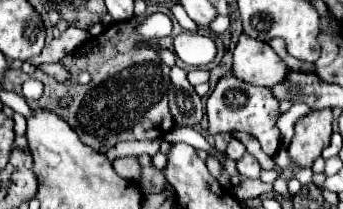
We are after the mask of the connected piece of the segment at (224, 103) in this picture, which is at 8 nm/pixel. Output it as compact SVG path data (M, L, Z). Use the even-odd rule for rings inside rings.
M227 71L217 87L213 89L213 93L207 99L207 115L209 115L209 133L233 133L233 131L245 131L249 135L253 135L259 143L261 149L273 157L281 145L281 137L279 137L279 129L275 125L275 121L279 119L281 111L279 111L279 101L275 99L273 91L269 87L257 87L257 85L249 85L237 77L233 77L231 71Z

